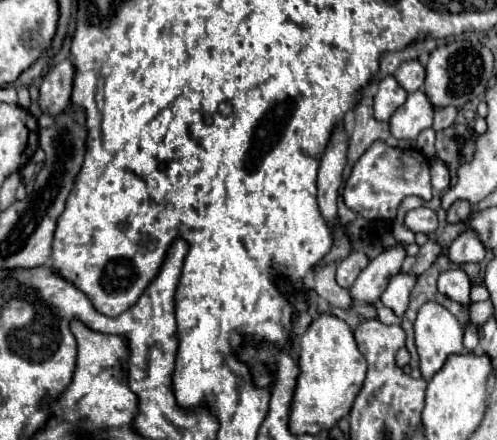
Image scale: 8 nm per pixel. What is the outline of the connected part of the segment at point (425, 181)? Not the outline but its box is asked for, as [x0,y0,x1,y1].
[343,143,433,219]

